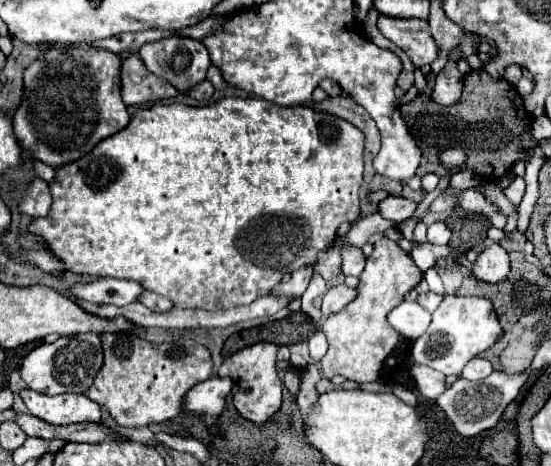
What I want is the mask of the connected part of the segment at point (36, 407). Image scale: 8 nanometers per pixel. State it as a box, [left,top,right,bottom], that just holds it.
[19,388,101,426]

